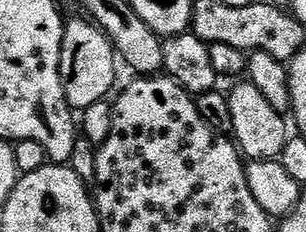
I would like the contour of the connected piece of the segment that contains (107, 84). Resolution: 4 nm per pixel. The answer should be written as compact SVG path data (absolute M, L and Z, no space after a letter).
M69 19L65 23L60 51L60 81L68 99L68 107L73 110L83 110L103 101L116 84L116 64L118 68L118 53L108 37L95 23L84 20Z

